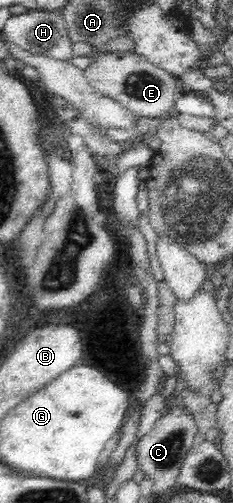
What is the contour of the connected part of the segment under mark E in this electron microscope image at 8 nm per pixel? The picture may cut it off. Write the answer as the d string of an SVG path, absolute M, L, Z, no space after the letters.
M113 51L111 53L104 53L103 55L96 56L96 58L96 63L84 71L85 76L87 77L88 82L107 98L117 101L127 111L131 111L133 114L150 118L160 117L167 111L174 111L176 100L181 94L181 85L179 81L174 78L172 73L156 67L153 62L149 62L145 56L137 54L137 52Z

